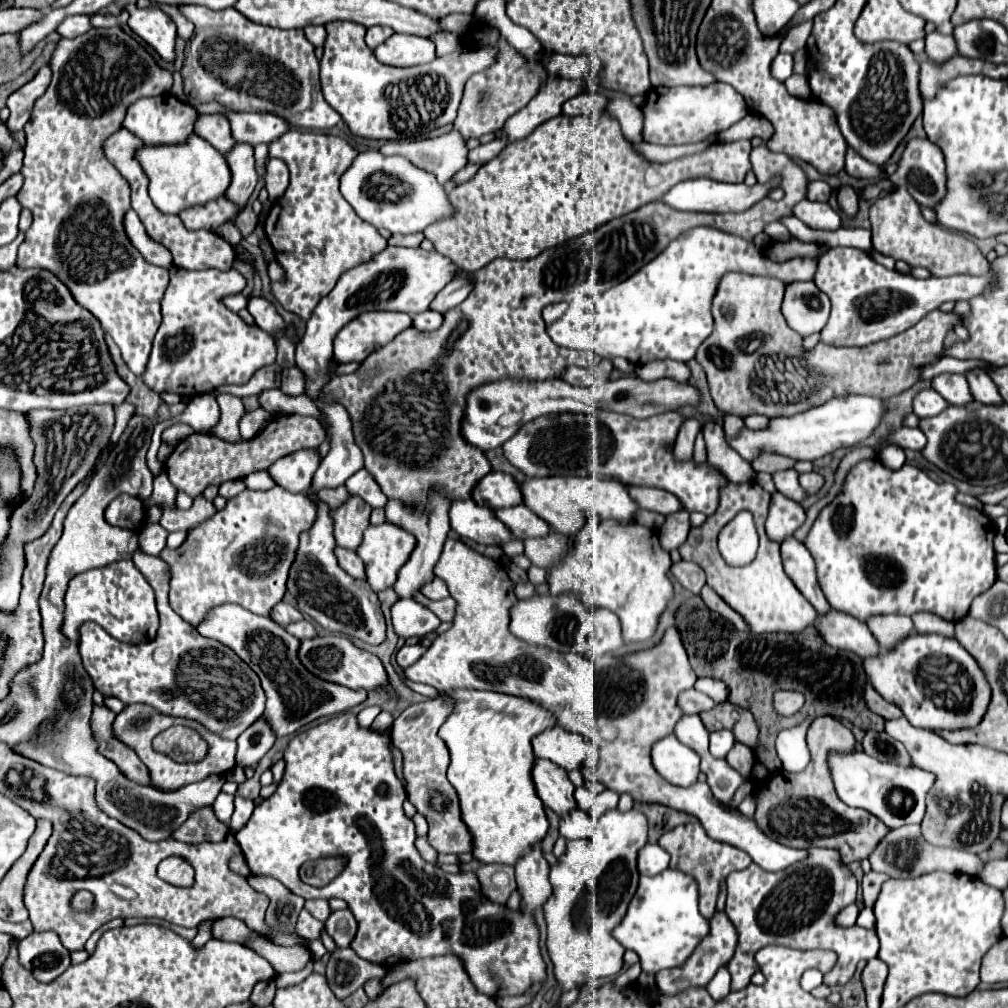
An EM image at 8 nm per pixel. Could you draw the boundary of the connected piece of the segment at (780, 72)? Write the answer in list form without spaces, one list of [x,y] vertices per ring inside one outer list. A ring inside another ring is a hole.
[[[778,54],[772,62],[772,76],[780,82],[794,74],[794,56],[792,54]]]

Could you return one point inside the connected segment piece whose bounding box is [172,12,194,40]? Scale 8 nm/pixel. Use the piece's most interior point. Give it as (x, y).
(185, 28)

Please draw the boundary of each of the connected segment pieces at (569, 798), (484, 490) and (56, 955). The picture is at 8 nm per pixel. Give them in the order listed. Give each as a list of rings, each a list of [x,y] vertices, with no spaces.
[[[536,758],[532,778],[544,806],[558,816],[568,816],[578,806],[574,800],[574,784],[570,782],[568,772],[558,764]]]
[[[490,472],[486,474],[474,488],[472,500],[478,506],[486,506],[492,510],[512,508],[524,504],[522,490],[510,474],[504,472]]]
[[[32,932],[18,942],[20,964],[40,982],[52,982],[70,966],[70,952],[62,948],[58,934]]]

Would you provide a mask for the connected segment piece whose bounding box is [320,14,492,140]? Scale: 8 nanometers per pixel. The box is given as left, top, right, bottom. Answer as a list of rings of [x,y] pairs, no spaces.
[[[448,14],[436,22],[454,34],[436,34],[432,39],[438,48],[436,60],[412,68],[394,68],[378,62],[364,42],[366,28],[356,26],[356,22],[330,22],[326,26],[328,36],[320,60],[322,94],[354,136],[370,140],[408,140],[416,134],[426,136],[434,128],[448,126],[456,120],[466,78],[490,66],[492,50],[466,50],[458,44],[456,32],[466,30],[472,24],[472,16]]]

